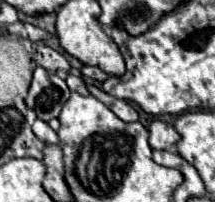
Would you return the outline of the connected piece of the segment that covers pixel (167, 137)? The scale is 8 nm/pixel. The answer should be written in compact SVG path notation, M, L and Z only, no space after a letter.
M155 119L149 125L149 145L153 149L173 149L173 145L179 141L179 133L175 131L173 125L163 123Z

